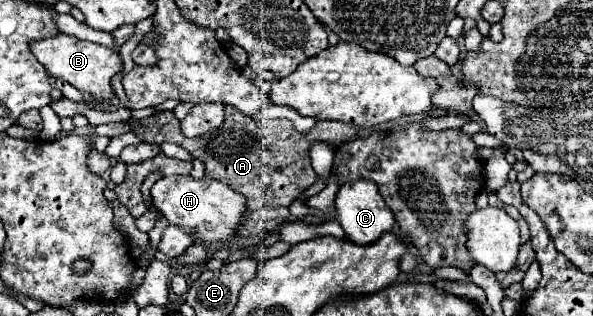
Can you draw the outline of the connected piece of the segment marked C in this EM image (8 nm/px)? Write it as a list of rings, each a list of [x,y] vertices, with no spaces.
[[[359,179],[355,183],[345,183],[343,187],[339,187],[335,207],[337,207],[337,221],[345,229],[349,241],[355,245],[371,245],[381,235],[393,231],[395,217],[393,217],[391,209],[387,207],[387,203],[383,203],[383,197],[379,195],[375,183],[371,183],[371,181]]]

